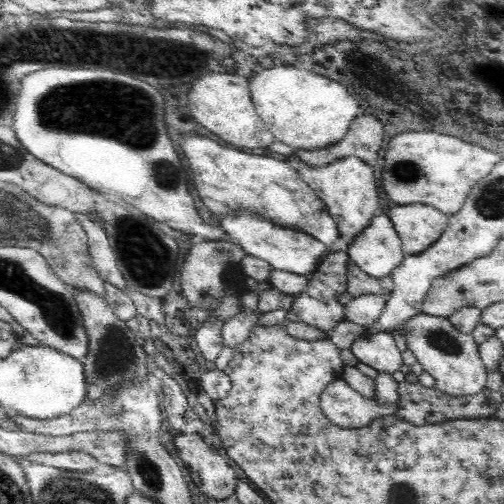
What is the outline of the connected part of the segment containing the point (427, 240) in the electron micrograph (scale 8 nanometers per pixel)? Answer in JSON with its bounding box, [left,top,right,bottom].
[387,205,449,255]

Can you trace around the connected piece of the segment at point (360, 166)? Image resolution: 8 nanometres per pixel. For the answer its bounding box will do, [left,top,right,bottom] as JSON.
[270,141,380,238]

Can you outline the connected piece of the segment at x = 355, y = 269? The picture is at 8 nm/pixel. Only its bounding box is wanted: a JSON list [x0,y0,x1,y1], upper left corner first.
[347,261,394,298]

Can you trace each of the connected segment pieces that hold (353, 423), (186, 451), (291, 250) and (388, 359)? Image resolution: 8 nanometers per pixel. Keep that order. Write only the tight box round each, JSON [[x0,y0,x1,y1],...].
[[320,378,400,428],[173,433,238,500],[219,211,328,276],[350,332,403,374]]

